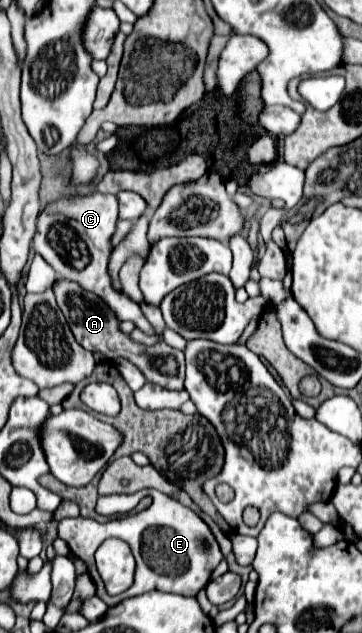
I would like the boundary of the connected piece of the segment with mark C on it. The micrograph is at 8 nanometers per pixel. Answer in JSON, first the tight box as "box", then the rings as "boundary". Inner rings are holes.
{"box":[34,194,154,334],"boundary":[[[94,194],[86,198],[70,198],[50,204],[38,218],[38,232],[34,236],[34,250],[56,270],[60,278],[78,282],[84,290],[96,292],[104,302],[118,314],[120,320],[132,320],[136,328],[144,330],[146,334],[154,334],[154,326],[146,320],[140,306],[132,302],[124,292],[112,286],[112,278],[108,272],[108,262],[112,254],[112,236],[118,222],[118,198],[114,194]],[[54,224],[64,224],[70,234],[74,234],[74,242],[86,242],[86,246],[50,246],[48,234]]]}

